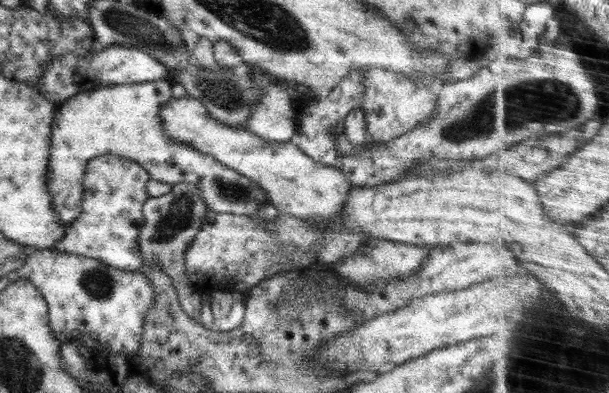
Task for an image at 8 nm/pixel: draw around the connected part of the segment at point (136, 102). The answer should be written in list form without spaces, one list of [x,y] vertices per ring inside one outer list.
[[[164,78],[154,82],[142,82],[134,84],[121,84],[104,86],[98,89],[76,93],[68,100],[56,107],[54,120],[50,125],[52,145],[50,145],[50,161],[48,161],[47,190],[52,202],[54,213],[59,224],[67,229],[71,223],[82,213],[82,191],[86,165],[91,158],[101,154],[113,154],[136,161],[146,169],[149,177],[158,182],[167,182],[174,186],[178,182],[188,182],[199,192],[199,198],[205,203],[208,211],[225,214],[256,215],[261,207],[271,205],[267,192],[256,181],[220,164],[210,154],[200,153],[194,145],[188,145],[182,141],[174,141],[164,129],[162,129],[162,106],[172,98],[171,82]]]

